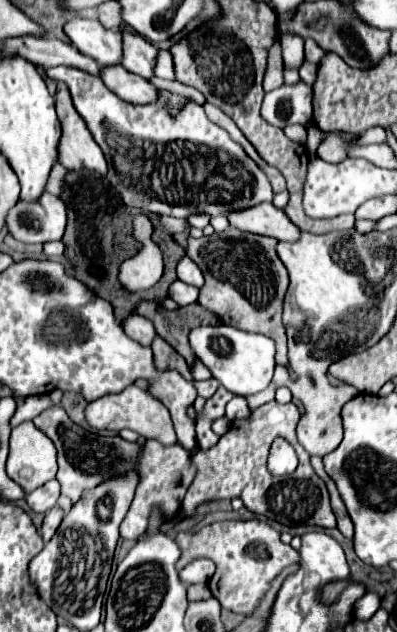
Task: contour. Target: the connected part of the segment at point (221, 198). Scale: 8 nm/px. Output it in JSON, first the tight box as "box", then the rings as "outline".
{"box":[47,66,273,218],"outline":[[[57,66],[49,68],[47,76],[65,82],[73,96],[73,106],[85,120],[87,128],[91,130],[95,142],[101,146],[107,164],[109,174],[107,180],[113,184],[113,188],[121,194],[123,202],[131,208],[139,208],[143,212],[155,212],[155,214],[169,214],[173,218],[189,218],[193,214],[207,214],[207,216],[227,216],[229,212],[253,208],[261,202],[273,202],[273,190],[265,176],[265,172],[245,154],[245,150],[235,144],[229,134],[213,124],[205,112],[203,106],[195,102],[187,102],[171,92],[165,92],[161,100],[169,104],[171,100],[183,102],[183,110],[179,116],[169,116],[165,112],[165,104],[161,100],[157,104],[149,106],[135,106],[125,100],[121,100],[117,94],[113,94],[101,78],[91,76],[87,72],[81,72],[71,66]]]}

